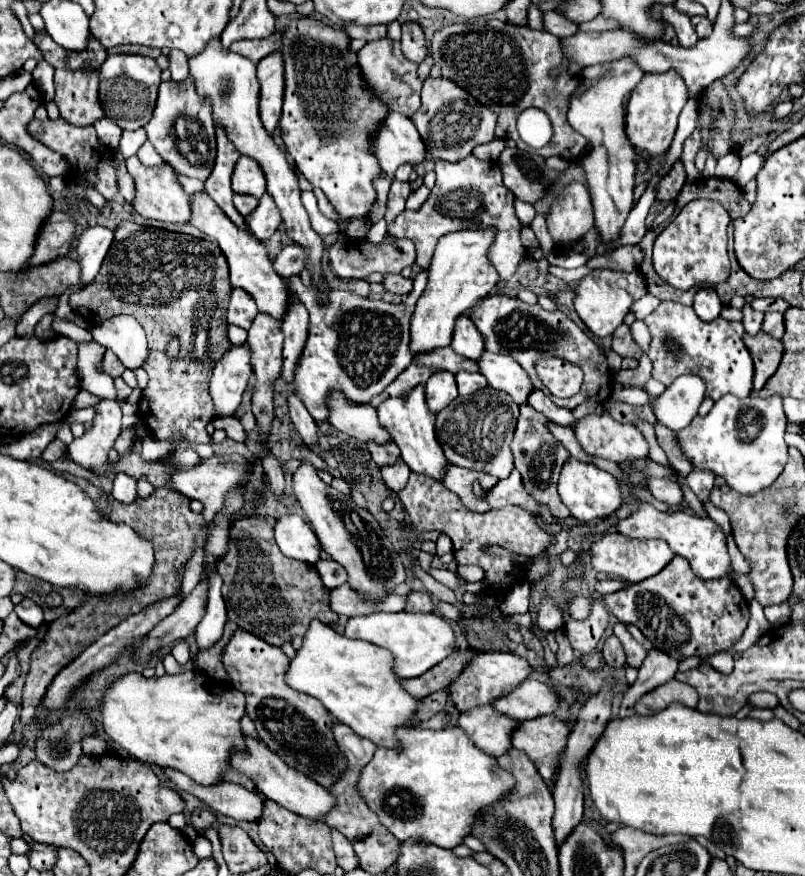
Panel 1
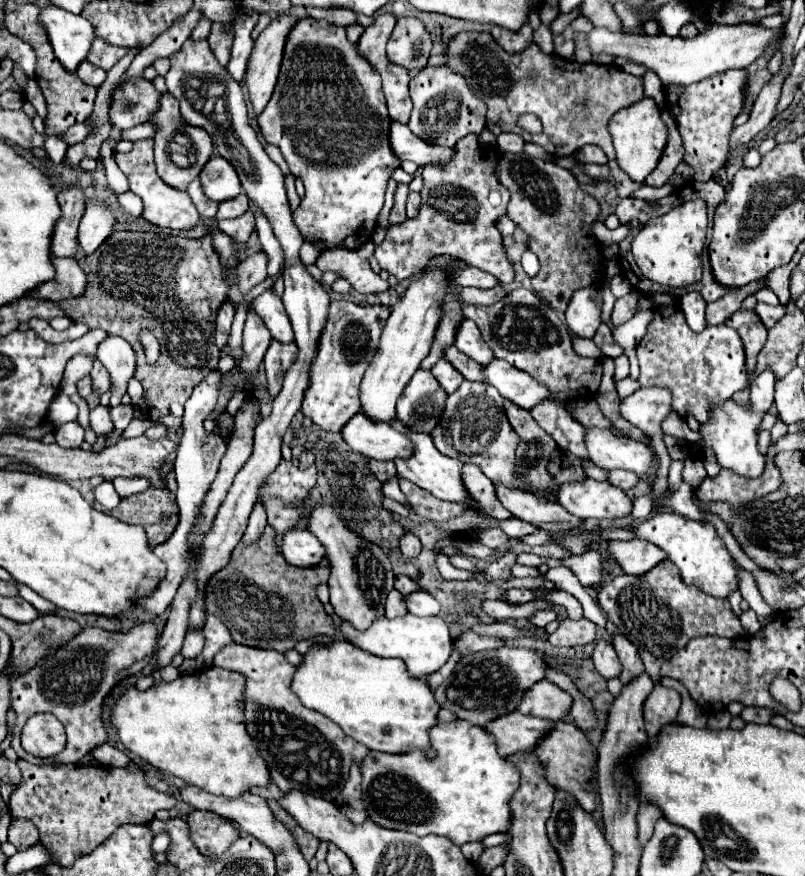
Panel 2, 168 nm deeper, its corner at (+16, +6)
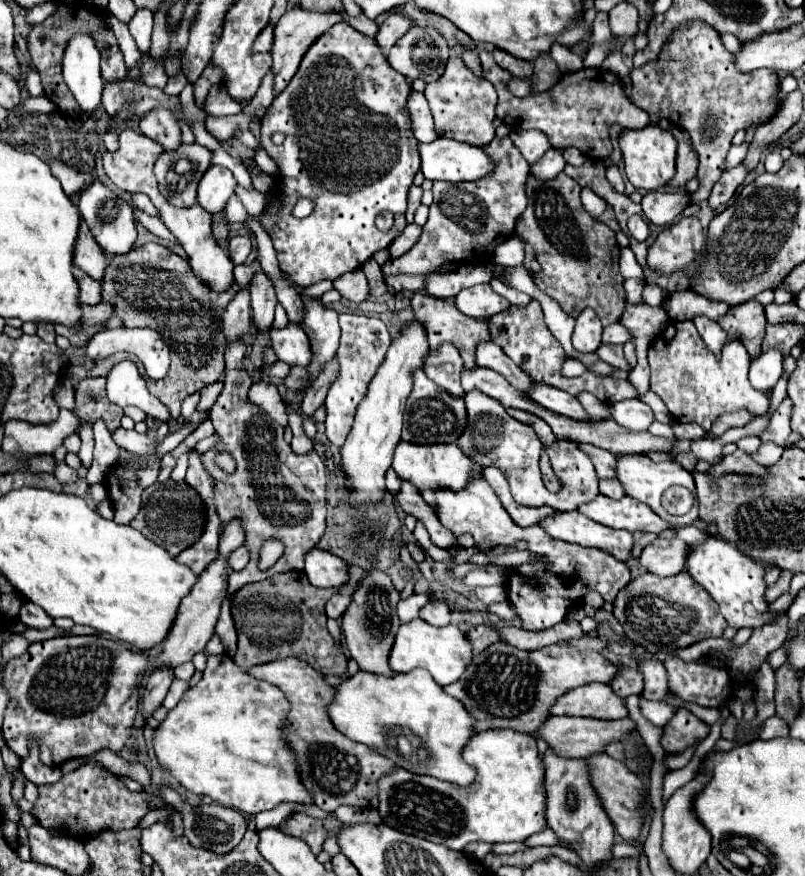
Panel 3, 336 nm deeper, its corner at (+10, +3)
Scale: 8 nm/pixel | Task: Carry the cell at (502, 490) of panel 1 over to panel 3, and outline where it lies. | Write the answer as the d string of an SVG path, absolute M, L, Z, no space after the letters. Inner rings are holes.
M556 511L554 515L540 519L538 525L554 539L610 551L610 555L622 561L630 557L630 549L634 545L630 531L610 529L584 517L578 511Z

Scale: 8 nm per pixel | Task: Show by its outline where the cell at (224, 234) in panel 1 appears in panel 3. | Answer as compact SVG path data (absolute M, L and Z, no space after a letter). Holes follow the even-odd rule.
M288 323L286 327L270 329L270 341L276 357L288 365L306 367L310 363L310 343L306 333L298 323Z

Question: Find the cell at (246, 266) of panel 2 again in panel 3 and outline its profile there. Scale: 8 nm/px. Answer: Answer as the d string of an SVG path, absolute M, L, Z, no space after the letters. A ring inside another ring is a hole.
M250 285L240 289L236 297L230 301L226 311L222 313L226 339L244 337L250 329Z

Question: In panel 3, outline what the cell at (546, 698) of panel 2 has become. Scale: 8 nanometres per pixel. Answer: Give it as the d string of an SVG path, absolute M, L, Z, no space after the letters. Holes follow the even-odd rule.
M588 683L566 691L550 707L550 715L594 717L594 719L622 719L628 715L624 699L610 691L606 683Z

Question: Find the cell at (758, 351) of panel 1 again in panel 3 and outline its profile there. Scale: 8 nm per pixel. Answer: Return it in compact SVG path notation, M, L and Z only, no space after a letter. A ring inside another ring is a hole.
M752 299L750 303L740 303L738 307L732 307L732 311L728 311L728 315L724 315L718 323L728 335L742 339L750 357L758 359L766 335L764 307L758 301Z

